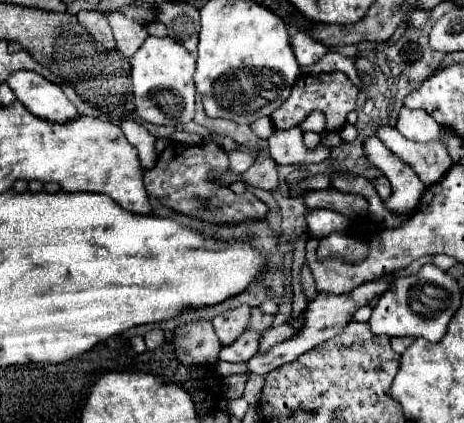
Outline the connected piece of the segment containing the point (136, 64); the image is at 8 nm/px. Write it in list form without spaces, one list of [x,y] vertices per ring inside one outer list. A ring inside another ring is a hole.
[[[147,37],[131,57],[131,79],[135,87],[135,113],[153,125],[179,127],[193,119],[195,111],[195,57],[171,37]]]

